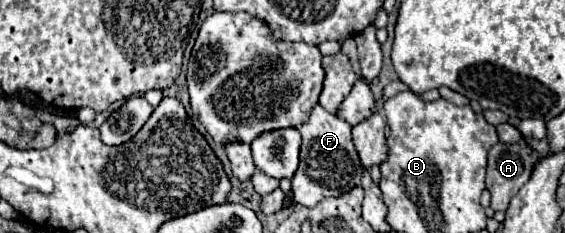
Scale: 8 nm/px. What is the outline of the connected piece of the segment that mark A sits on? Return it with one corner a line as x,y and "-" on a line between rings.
496,143
488,153
486,189
492,195
492,209
506,211
510,199
530,179
536,161
524,143

